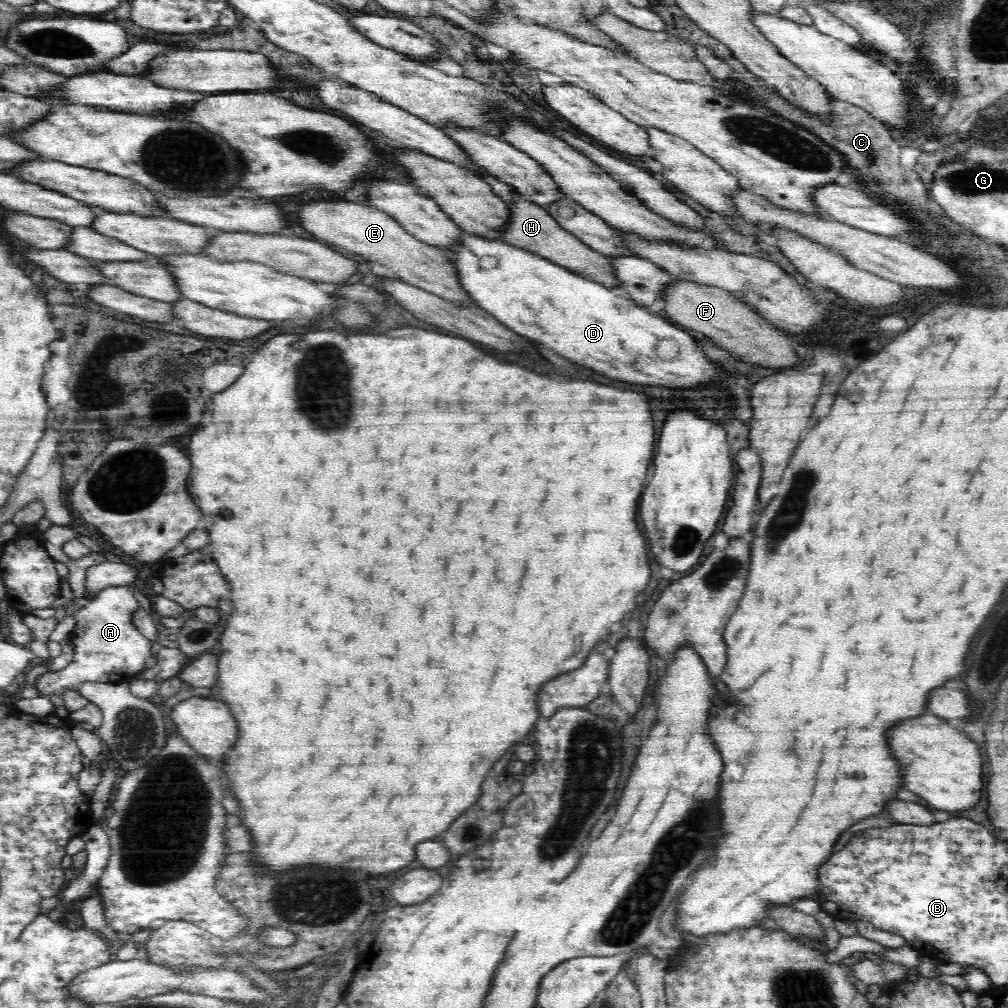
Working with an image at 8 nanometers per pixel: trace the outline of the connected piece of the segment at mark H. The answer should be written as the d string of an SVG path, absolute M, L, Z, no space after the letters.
M521 198L507 205L509 219L507 227L501 232L501 236L505 238L508 244L548 259L553 264L567 268L573 273L578 273L588 280L603 284L609 289L617 288L614 267L612 267L609 257L596 252L578 240L571 232L564 230L556 222L556 219L548 214L546 208Z

